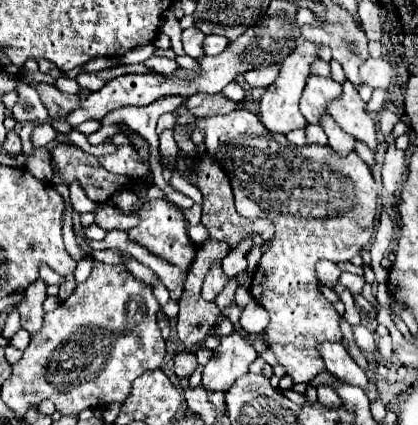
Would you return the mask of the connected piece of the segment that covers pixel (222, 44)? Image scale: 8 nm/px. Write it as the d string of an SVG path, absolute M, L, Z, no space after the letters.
M207 35L205 37L205 43L203 43L203 49L207 55L219 55L227 49L229 45L229 39L223 37L223 35Z

